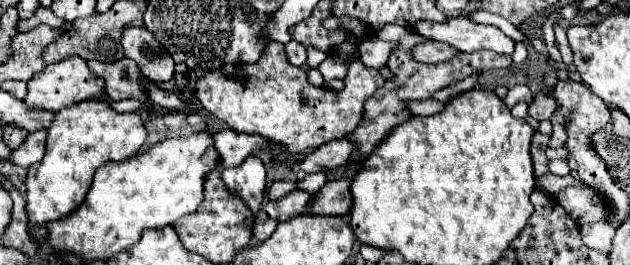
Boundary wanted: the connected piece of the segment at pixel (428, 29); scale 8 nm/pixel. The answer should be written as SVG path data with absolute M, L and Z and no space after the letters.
M452 18L446 22L430 22L422 20L416 22L412 28L416 34L444 42L458 52L476 52L476 50L494 50L498 54L512 56L514 52L514 40L508 38L500 28L478 24L468 18Z

